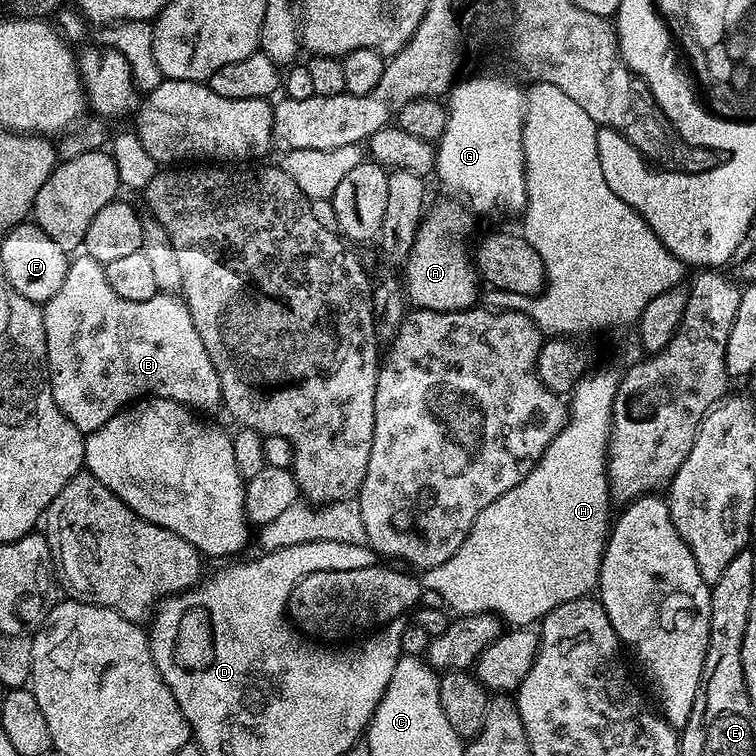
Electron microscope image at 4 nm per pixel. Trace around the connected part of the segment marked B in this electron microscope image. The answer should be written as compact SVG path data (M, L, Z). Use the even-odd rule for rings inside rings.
M83 254L77 256L77 260L75 257L69 263L66 279L63 280L61 288L58 289L58 294L54 294L54 298L50 298L47 304L43 305L46 350L48 351L48 381L52 387L54 402L62 410L62 414L66 414L66 418L70 422L74 422L74 426L78 426L80 432L87 434L97 432L106 422L110 422L110 418L114 418L114 414L119 412L121 408L139 401L141 397L173 400L200 414L208 414L204 412L212 412L216 407L219 409L222 404L220 379L210 362L210 354L206 354L206 346L202 342L202 338L198 338L198 330L194 330L194 318L190 318L190 310L183 299L173 298L168 294L158 294L146 302L126 302L126 298L118 298L118 294L114 294L114 290L110 290L110 284L106 282L103 264L99 264L94 258Z

